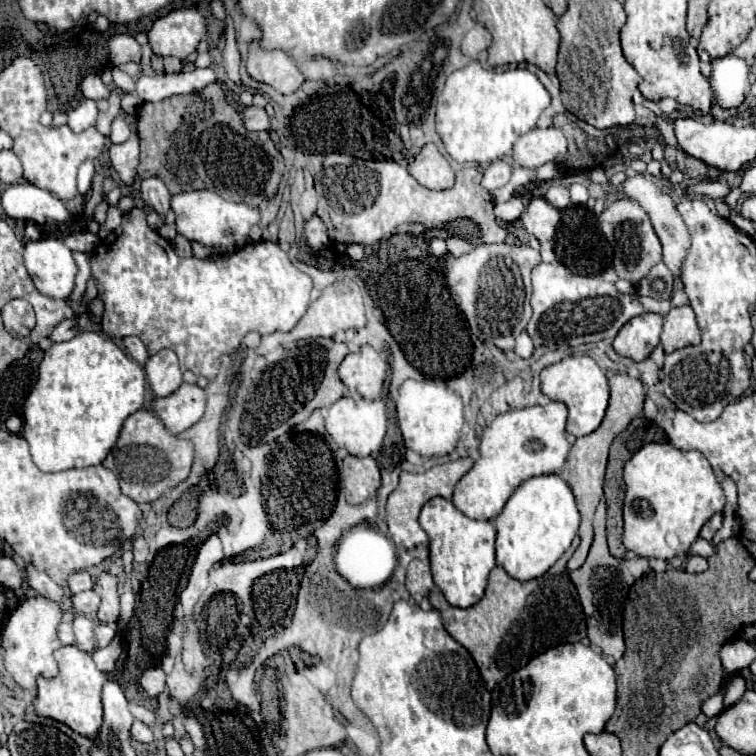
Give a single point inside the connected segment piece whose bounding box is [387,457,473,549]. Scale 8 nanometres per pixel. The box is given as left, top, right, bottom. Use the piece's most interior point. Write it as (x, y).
(414, 490)

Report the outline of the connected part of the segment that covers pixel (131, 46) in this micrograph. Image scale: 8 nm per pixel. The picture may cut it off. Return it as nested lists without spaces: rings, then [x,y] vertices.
[[[115,35],[113,39],[109,39],[109,53],[113,65],[141,61],[141,45],[131,35]]]

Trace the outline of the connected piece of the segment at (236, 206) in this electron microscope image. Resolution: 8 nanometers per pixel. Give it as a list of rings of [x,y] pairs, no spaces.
[[[189,191],[189,193],[179,193],[171,201],[171,209],[177,215],[177,231],[185,235],[189,241],[203,243],[207,247],[215,247],[219,251],[237,251],[247,245],[249,231],[253,225],[259,223],[259,209],[249,207],[247,203],[233,203],[221,199],[213,191]]]

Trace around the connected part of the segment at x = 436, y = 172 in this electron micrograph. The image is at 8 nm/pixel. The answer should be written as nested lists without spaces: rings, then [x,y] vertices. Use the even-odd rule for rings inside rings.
[[[429,143],[421,149],[421,153],[409,163],[409,173],[427,189],[451,189],[455,183],[455,175],[447,159],[439,153],[439,149]]]

